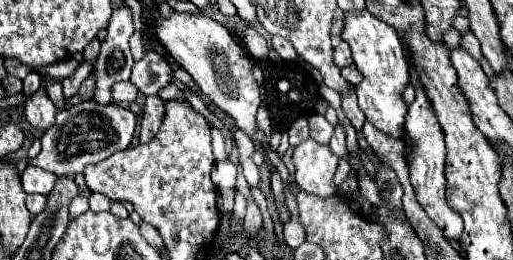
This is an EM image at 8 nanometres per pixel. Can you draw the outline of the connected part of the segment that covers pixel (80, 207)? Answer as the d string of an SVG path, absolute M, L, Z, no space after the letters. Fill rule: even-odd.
M74 198L70 204L68 204L68 212L70 212L70 220L78 218L80 214L84 214L88 210L88 200L78 200Z

